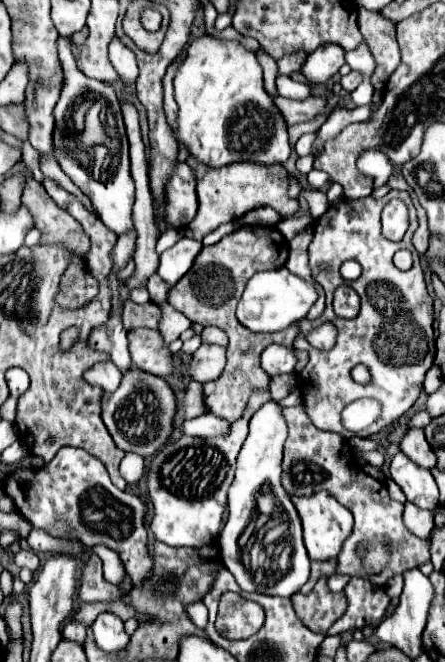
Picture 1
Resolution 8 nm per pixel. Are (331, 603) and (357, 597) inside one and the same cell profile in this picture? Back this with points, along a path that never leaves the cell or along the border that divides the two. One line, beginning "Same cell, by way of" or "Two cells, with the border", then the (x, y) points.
Two cells, with the border (327, 635), (332, 625), (341, 618), (347, 609), (348, 600), (343, 591)

